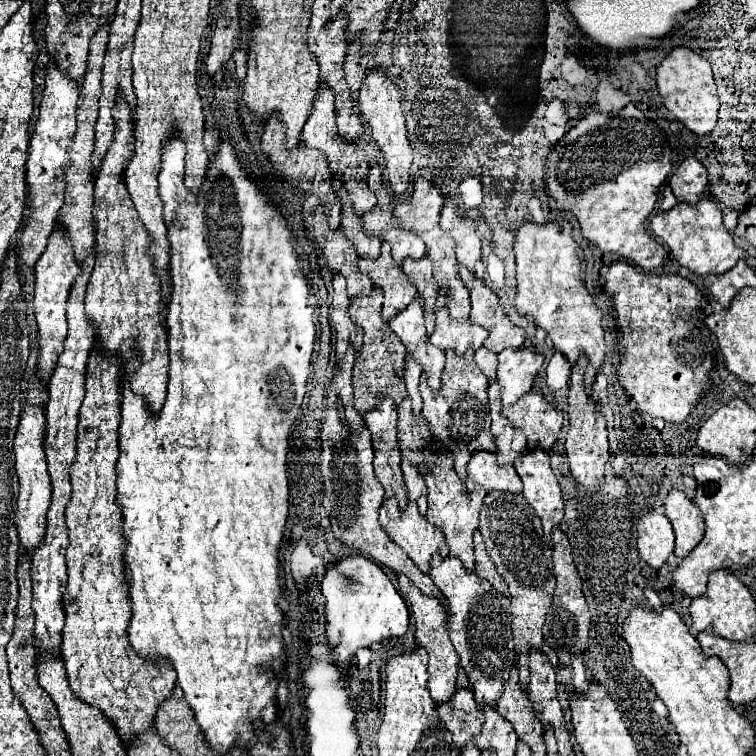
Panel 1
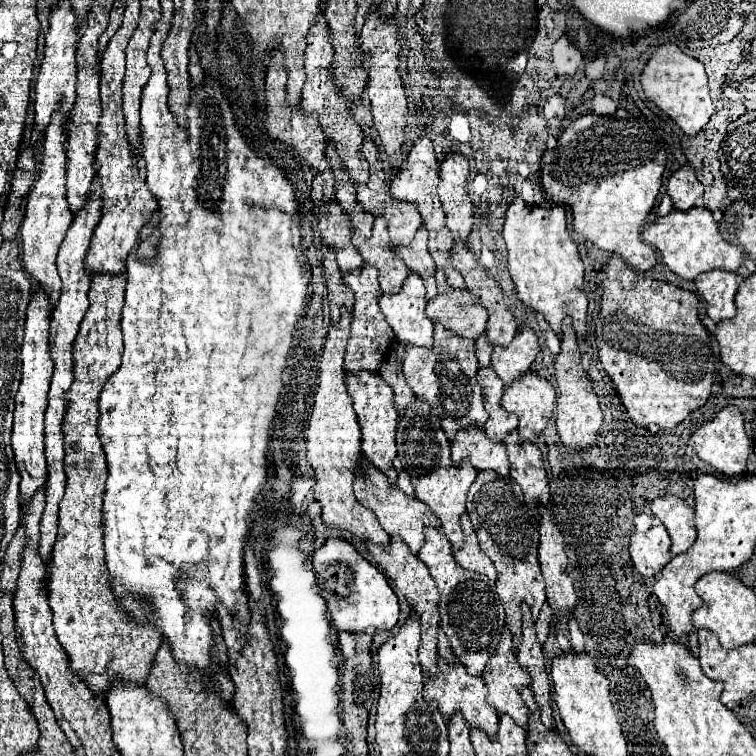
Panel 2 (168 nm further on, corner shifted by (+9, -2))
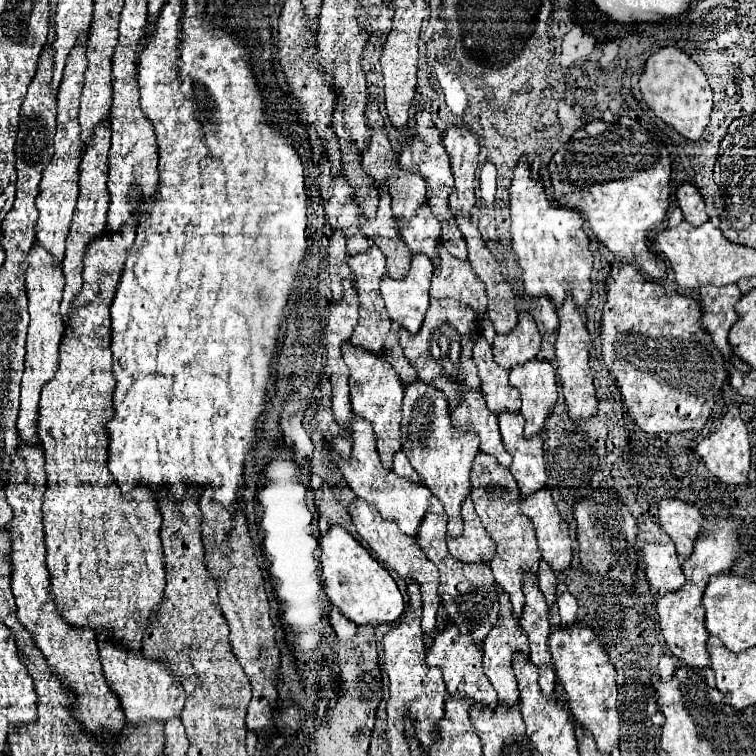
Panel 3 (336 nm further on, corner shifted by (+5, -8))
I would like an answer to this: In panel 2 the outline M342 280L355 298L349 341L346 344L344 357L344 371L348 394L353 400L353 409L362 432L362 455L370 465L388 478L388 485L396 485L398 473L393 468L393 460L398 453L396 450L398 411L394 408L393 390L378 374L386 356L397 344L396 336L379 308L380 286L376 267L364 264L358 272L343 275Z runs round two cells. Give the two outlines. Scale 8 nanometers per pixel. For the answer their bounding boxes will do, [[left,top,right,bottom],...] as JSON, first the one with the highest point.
[[342,264,397,375],[345,371,398,485]]

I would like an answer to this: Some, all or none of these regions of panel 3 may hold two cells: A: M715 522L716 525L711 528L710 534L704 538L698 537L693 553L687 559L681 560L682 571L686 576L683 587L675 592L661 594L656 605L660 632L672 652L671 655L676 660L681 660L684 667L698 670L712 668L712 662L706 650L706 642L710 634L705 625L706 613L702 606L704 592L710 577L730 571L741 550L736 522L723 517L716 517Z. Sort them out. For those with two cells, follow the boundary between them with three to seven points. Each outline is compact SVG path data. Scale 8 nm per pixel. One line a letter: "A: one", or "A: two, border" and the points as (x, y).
A: one

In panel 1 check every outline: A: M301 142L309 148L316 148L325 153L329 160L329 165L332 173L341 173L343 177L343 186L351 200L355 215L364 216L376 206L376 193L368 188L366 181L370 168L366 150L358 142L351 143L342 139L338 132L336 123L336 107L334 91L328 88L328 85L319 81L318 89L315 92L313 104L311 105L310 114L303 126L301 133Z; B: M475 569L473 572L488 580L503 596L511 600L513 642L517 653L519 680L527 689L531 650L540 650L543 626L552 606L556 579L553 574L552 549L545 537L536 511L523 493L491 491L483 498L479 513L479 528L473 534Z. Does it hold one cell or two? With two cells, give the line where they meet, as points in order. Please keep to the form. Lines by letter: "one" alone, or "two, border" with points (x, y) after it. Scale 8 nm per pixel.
A: one
B: two, border (478, 529), (487, 555), (495, 565), (495, 570), (499, 576), (506, 583), (509, 594)

